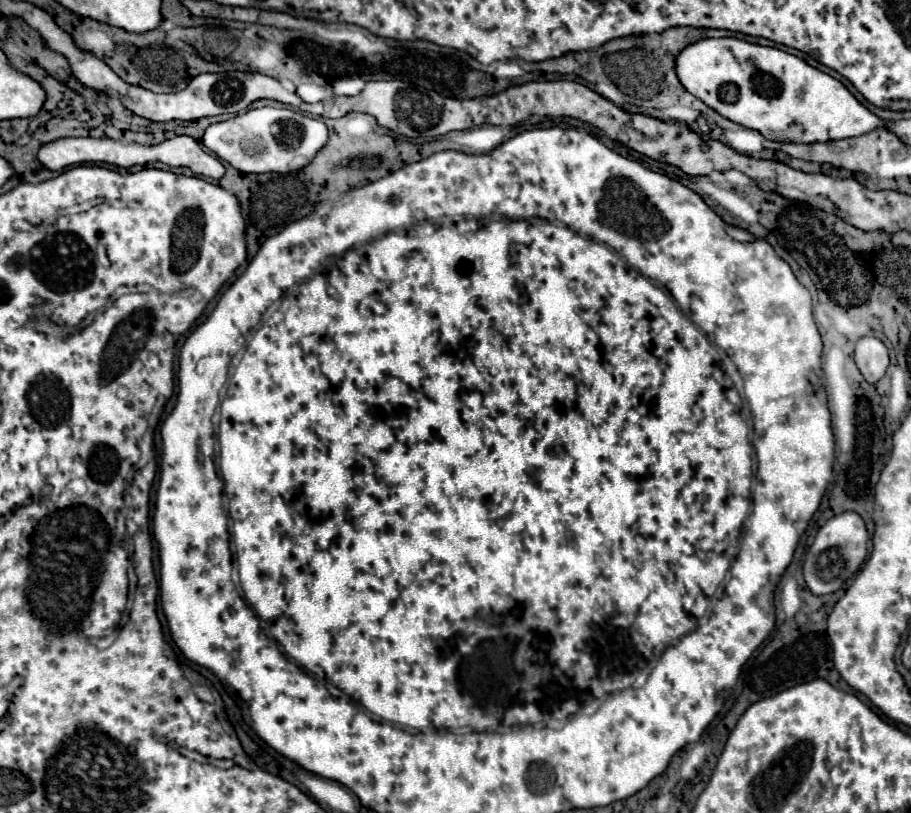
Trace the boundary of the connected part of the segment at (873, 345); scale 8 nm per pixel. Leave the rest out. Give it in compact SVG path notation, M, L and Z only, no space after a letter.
M862 337L856 343L854 357L856 357L856 365L858 365L860 373L862 373L862 377L868 383L880 381L884 377L888 365L890 365L886 345L876 337Z

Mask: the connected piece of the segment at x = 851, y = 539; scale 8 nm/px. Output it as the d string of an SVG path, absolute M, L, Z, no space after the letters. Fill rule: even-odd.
M846 511L828 519L826 525L820 527L812 547L808 549L806 561L802 565L802 573L808 589L814 595L826 595L826 593L838 591L844 585L844 581L850 579L864 563L868 555L866 547L868 547L868 531L858 513Z

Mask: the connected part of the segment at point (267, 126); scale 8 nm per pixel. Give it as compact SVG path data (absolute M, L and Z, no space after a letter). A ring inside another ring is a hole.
M256 108L236 115L228 121L214 123L206 129L202 143L228 161L234 169L244 174L278 173L286 174L306 167L314 155L324 147L328 129L322 121L296 113L292 109ZM264 155L264 159L260 159Z

